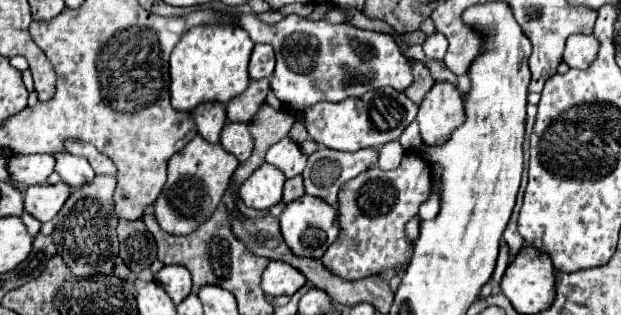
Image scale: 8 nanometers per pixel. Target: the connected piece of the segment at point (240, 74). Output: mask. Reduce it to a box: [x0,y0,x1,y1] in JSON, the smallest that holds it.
[170,25,254,111]

